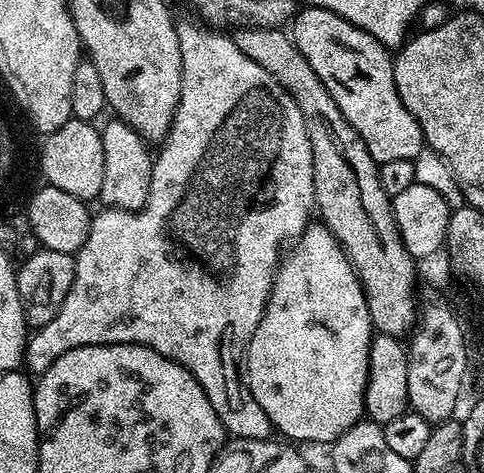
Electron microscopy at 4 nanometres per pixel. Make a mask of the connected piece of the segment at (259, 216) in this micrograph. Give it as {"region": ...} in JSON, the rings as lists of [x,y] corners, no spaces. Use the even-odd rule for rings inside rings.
{"region":[[[180,19],[175,25],[177,42],[181,46],[183,55],[181,94],[171,128],[167,132],[167,137],[161,142],[160,148],[163,149],[157,152],[151,165],[149,198],[138,212],[104,207],[103,212],[96,211],[92,215],[89,238],[85,238],[78,252],[74,253],[73,286],[69,286],[69,294],[65,294],[65,302],[61,302],[61,310],[57,310],[57,318],[53,318],[53,322],[45,322],[45,326],[34,329],[30,333],[25,353],[25,368],[28,373],[42,374],[61,354],[77,346],[143,344],[146,348],[157,350],[157,354],[177,361],[181,366],[185,366],[185,370],[195,375],[201,390],[205,390],[213,410],[217,410],[217,418],[221,418],[223,429],[226,430],[228,437],[237,440],[266,440],[273,432],[269,414],[265,414],[265,410],[257,406],[257,398],[253,398],[253,394],[247,389],[241,365],[245,360],[247,344],[253,338],[263,317],[267,300],[271,296],[275,269],[278,268],[281,253],[284,251],[283,244],[290,245],[298,240],[313,220],[313,209],[316,207],[313,146],[309,142],[307,119],[301,114],[301,106],[297,106],[297,102],[287,93],[281,82],[273,74],[269,74],[269,70],[264,70],[263,67],[257,66],[257,62],[241,54],[241,50],[237,50],[235,41],[230,35],[212,30],[192,20]]]}

